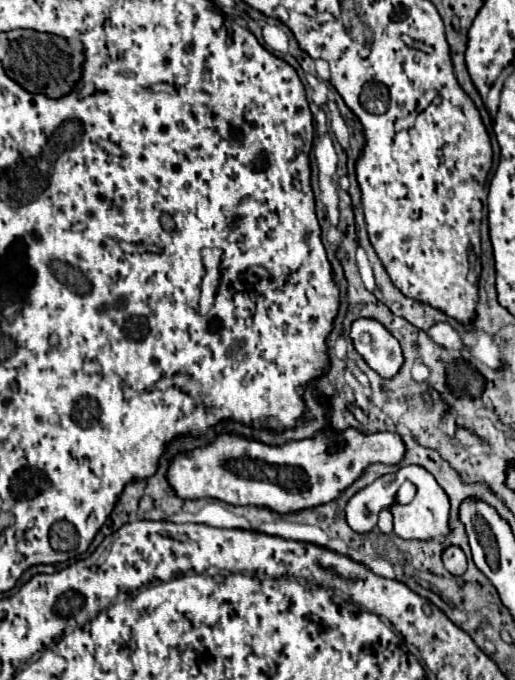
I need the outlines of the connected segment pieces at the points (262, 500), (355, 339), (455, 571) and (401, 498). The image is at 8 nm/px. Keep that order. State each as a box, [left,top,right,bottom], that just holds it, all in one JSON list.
[[167,428,405,514],[349,318,403,378],[443,546,467,576],[395,480,417,504]]

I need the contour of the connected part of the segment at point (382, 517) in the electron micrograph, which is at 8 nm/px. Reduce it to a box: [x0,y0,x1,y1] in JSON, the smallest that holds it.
[379,508,393,534]

